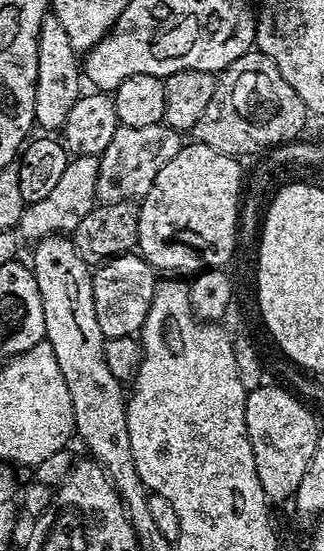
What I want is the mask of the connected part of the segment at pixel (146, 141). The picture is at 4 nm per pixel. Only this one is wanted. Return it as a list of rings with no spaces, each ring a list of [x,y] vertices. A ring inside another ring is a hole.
[[[119,124],[112,142],[100,155],[99,176],[96,184],[98,202],[120,204],[134,202],[146,197],[152,188],[160,168],[176,156],[184,145],[183,135],[165,124],[148,124],[148,128],[132,128]]]

